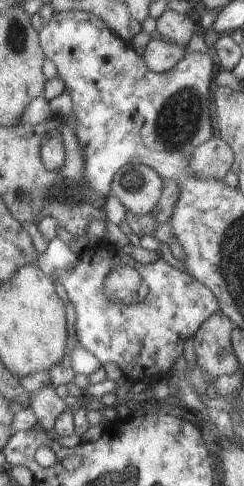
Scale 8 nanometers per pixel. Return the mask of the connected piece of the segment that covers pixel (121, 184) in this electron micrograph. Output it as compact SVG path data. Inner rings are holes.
M126 164L114 176L112 193L134 215L148 215L160 203L164 181L151 167Z

